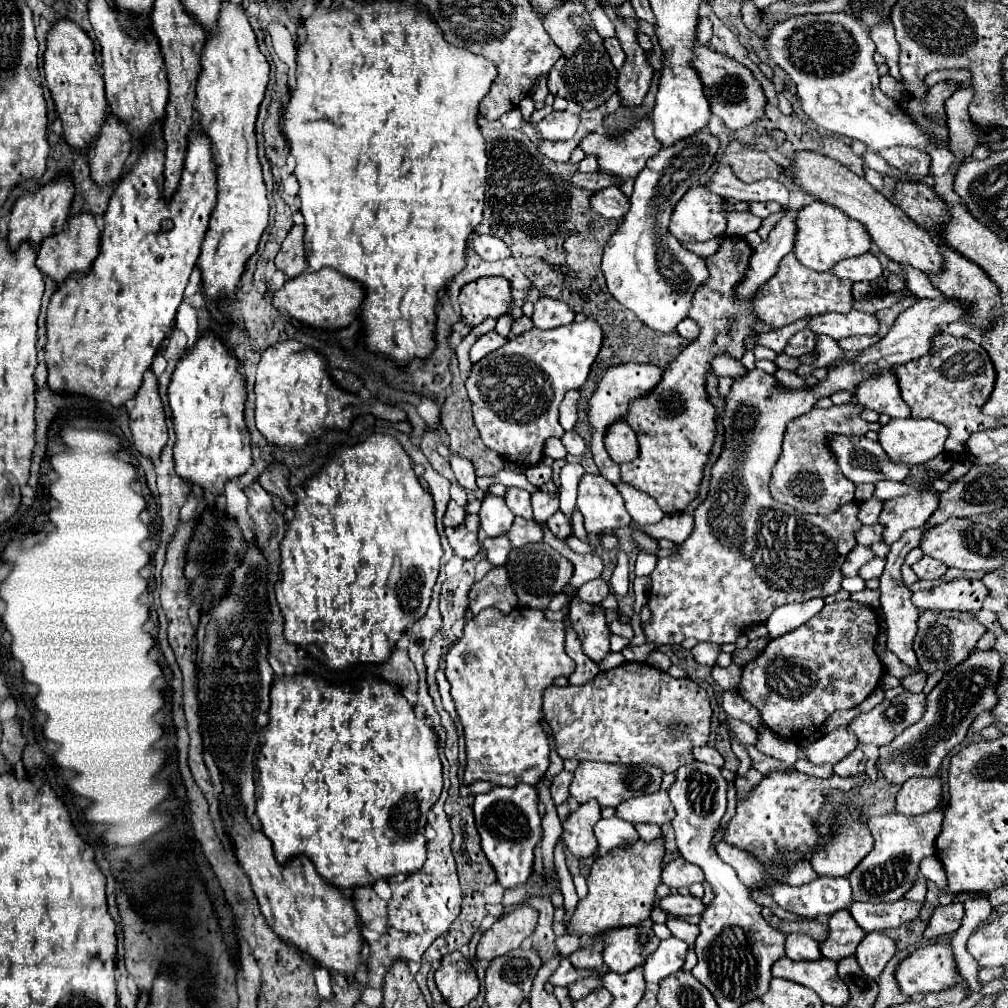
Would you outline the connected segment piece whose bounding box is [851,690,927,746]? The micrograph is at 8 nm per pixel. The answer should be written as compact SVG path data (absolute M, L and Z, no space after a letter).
M903 690L893 700L883 700L873 710L859 714L851 722L851 732L855 732L861 744L889 744L905 728L919 722L925 712L925 700L925 692L913 694Z

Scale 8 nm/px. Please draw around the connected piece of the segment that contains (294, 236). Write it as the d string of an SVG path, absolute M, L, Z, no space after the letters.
M293 226L281 244L281 250L275 256L275 266L287 274L289 278L295 278L301 272L309 270L309 264L305 262L305 248L303 248L303 226Z

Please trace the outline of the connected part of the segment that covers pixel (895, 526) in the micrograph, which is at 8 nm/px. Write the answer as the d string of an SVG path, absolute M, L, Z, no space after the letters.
M911 492L891 498L883 504L879 524L883 524L883 542L893 544L909 528L921 528L937 510L939 500L931 492Z

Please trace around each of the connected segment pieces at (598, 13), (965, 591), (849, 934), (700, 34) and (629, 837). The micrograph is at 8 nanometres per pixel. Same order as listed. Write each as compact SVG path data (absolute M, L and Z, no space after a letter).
M597 6L597 8L591 12L591 20L593 20L593 26L595 26L595 30L599 32L601 38L611 38L611 36L615 36L615 28L613 28L613 24L611 24L611 20L607 18L607 14L605 14L603 8Z
M953 580L929 590L913 594L913 604L919 610L961 610L977 612L987 596L987 588L981 580Z
M847 908L835 912L827 920L827 926L829 926L829 936L825 942L819 944L819 952L821 956L837 962L845 956L851 956L865 938L865 932L855 924Z
M701 20L699 22L699 26L697 26L697 40L699 40L699 44L709 46L709 40L711 40L711 22L709 20Z
M613 816L609 820L601 818L593 826L593 832L599 840L599 852L609 852L617 846L629 846L639 838L633 824L627 824L627 820L619 820L617 816Z

